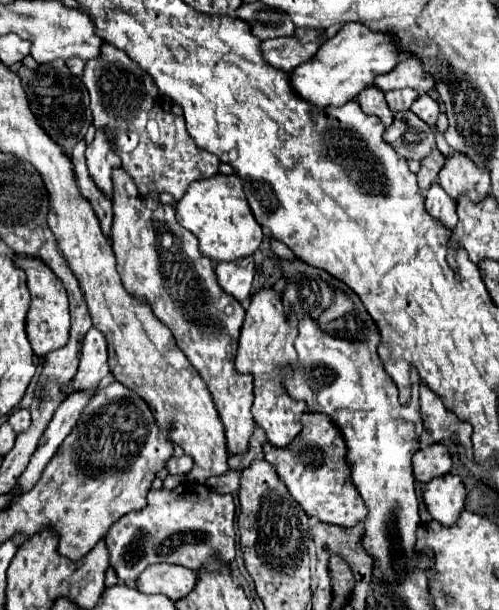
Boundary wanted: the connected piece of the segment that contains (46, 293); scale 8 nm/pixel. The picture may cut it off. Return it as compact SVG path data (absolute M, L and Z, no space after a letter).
M16 257L16 265L26 271L28 289L32 295L32 305L26 317L26 333L32 343L32 349L38 357L46 357L50 351L56 351L66 345L70 333L70 313L68 313L68 297L62 281L46 267L46 263L30 257Z

